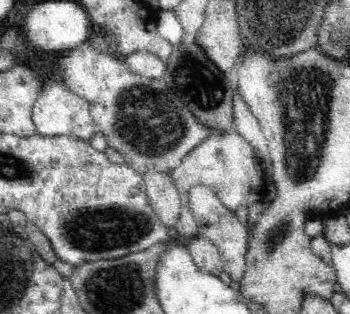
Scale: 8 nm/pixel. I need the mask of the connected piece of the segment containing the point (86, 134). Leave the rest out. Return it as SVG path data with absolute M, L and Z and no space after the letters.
M43 76L41 78L41 90L37 94L37 100L35 100L35 108L33 108L33 122L35 122L35 128L37 128L37 134L41 136L75 136L75 138L81 138L85 142L89 142L95 134L97 134L97 124L91 116L91 106L87 100L79 98L77 94L73 94L71 90L67 90L67 86L53 78L51 76Z

